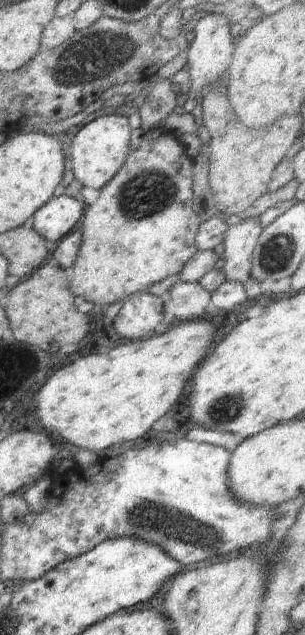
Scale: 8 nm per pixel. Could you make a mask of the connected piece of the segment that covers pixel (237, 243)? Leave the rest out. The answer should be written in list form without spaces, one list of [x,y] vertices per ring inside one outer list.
[[[230,215],[225,217],[225,220],[228,225],[225,237],[223,237],[223,258],[225,259],[225,265],[223,265],[222,270],[225,272],[227,280],[244,284],[251,277],[251,257],[255,245],[257,245],[257,240],[263,231],[263,227],[261,226],[259,217],[241,219],[238,216]]]

